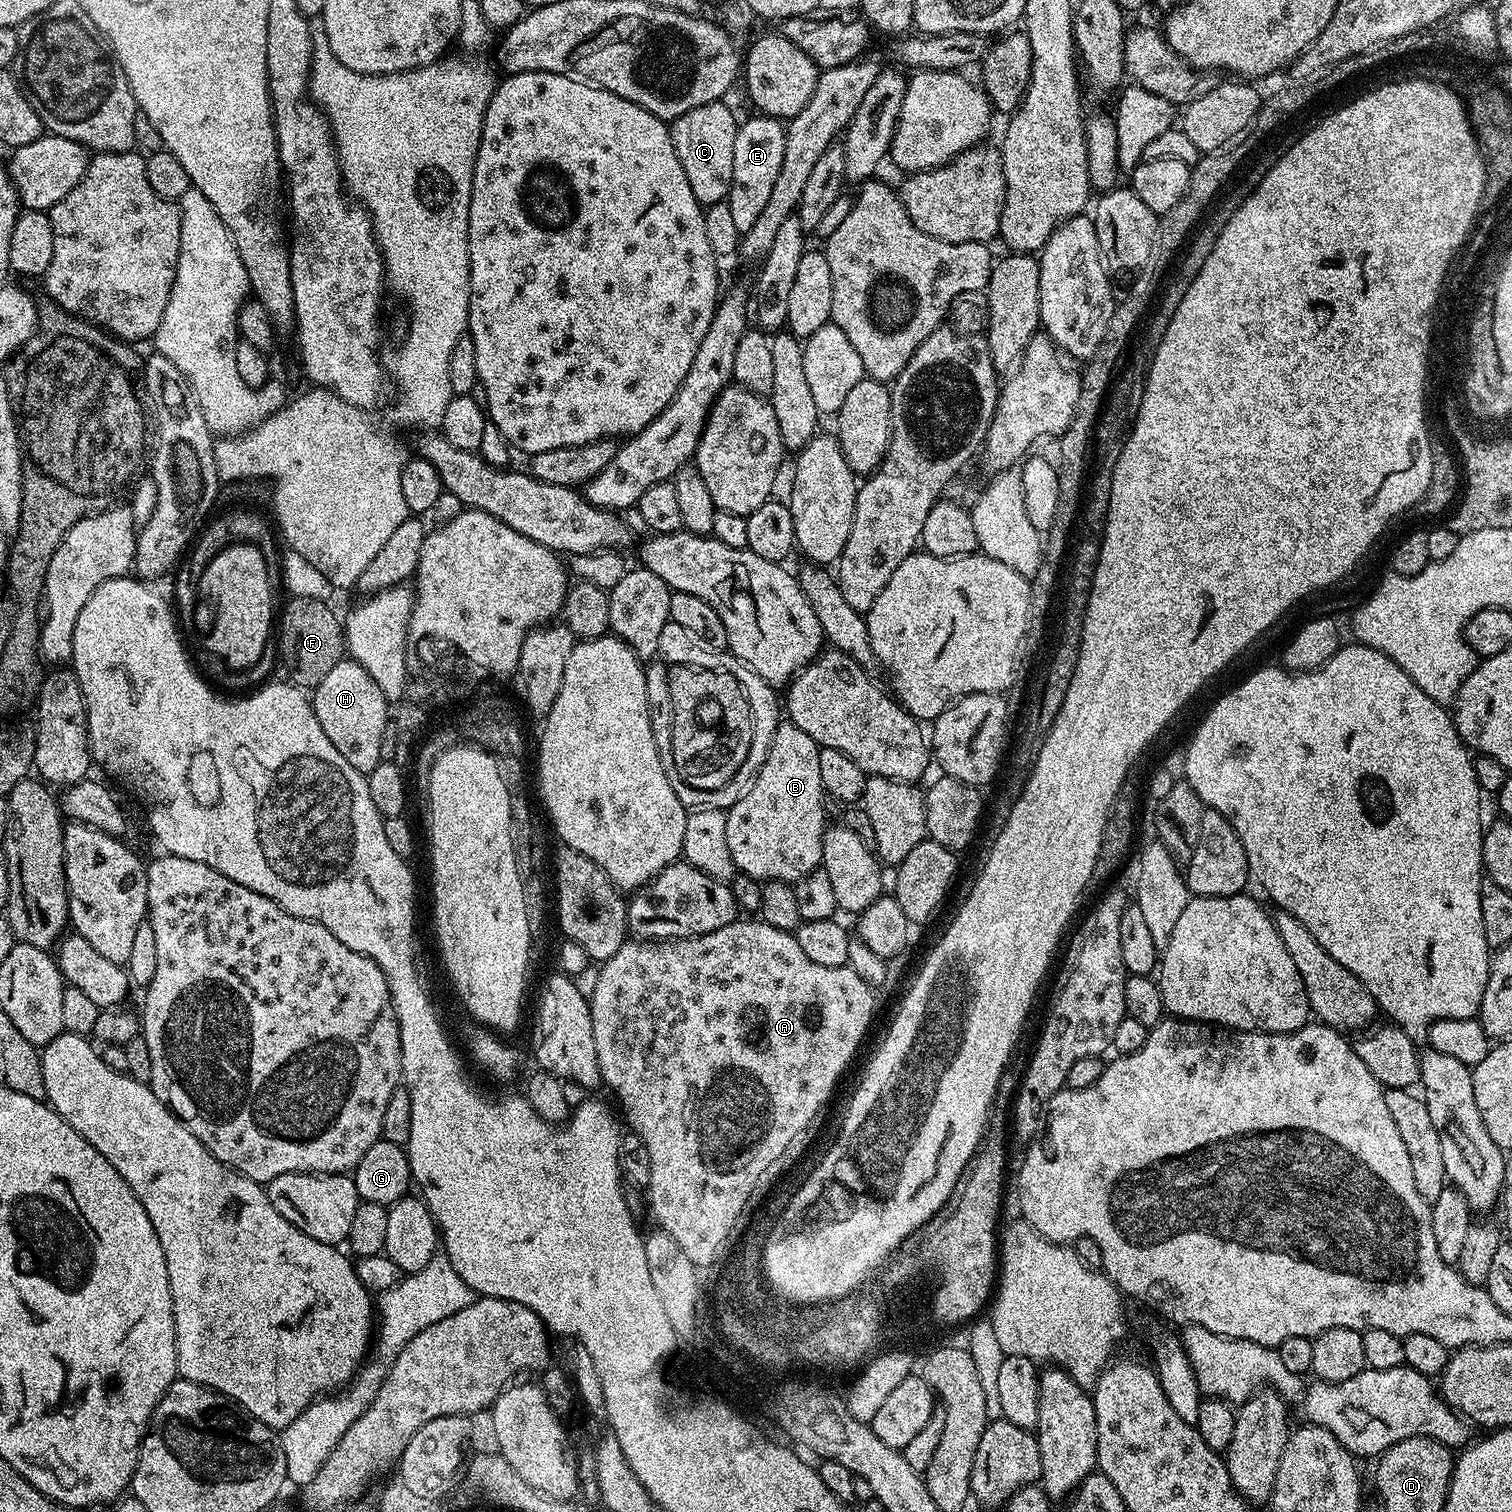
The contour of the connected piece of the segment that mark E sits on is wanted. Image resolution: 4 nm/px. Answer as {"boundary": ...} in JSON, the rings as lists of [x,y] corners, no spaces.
{"boundary":[[[763,114],[753,115],[753,120],[748,120],[739,125],[734,138],[734,174],[732,185],[728,191],[726,202],[730,206],[730,219],[734,226],[738,226],[741,234],[750,230],[754,222],[762,215],[762,209],[766,207],[770,199],[770,190],[774,190],[774,182],[778,179],[778,170],[782,170],[782,150],[786,150],[786,138],[784,137],[785,125],[781,121]]]}

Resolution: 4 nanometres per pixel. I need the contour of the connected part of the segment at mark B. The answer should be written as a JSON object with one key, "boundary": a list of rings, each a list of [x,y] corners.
{"boundary":[[[781,722],[776,728],[766,754],[766,762],[756,772],[750,790],[732,808],[727,809],[726,846],[730,846],[730,858],[741,873],[752,876],[759,882],[782,880],[795,882],[803,876],[817,871],[821,867],[822,838],[826,821],[824,821],[824,800],[826,793],[822,786],[822,769],[818,767],[820,745],[798,730],[791,722]]]}

